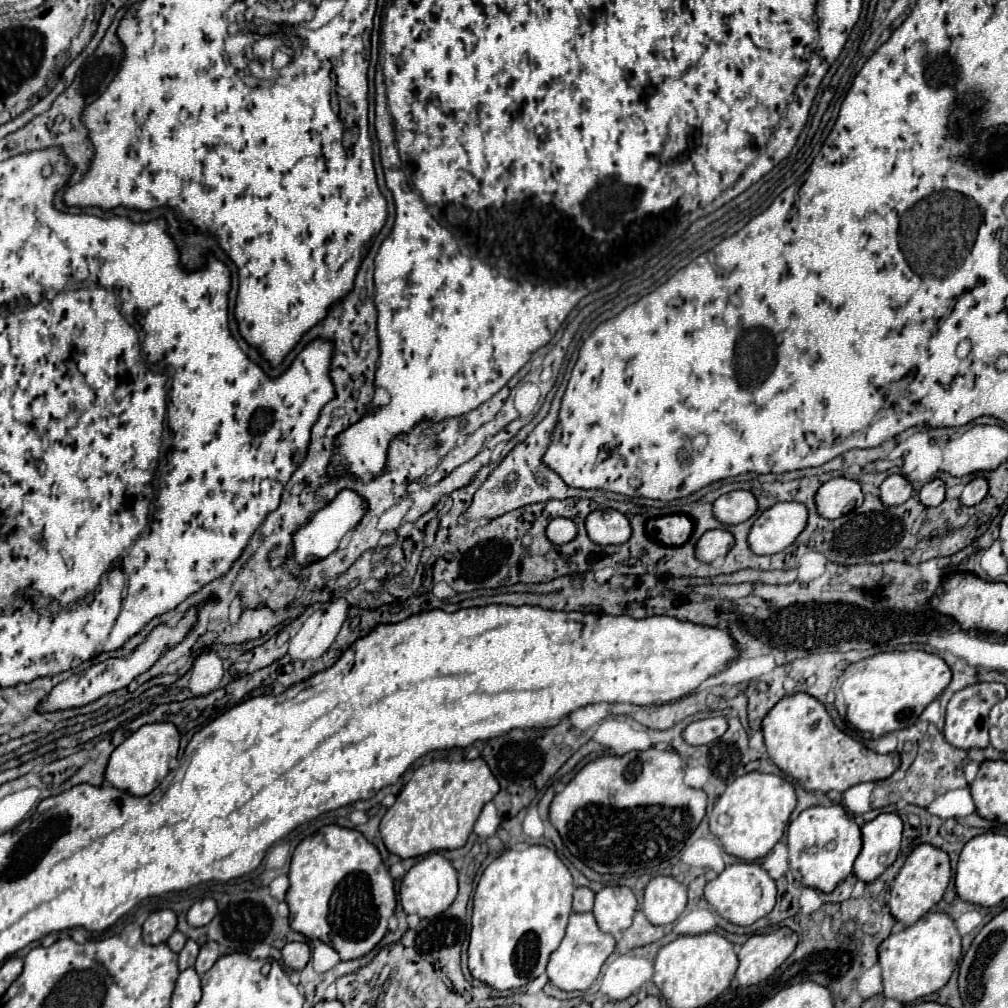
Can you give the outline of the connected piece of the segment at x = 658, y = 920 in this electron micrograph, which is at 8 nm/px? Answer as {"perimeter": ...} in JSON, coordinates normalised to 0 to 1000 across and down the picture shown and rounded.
{"perimeter":[[[653,869],[643,875],[637,903],[649,919],[669,915],[681,901],[681,879],[667,869]]]}

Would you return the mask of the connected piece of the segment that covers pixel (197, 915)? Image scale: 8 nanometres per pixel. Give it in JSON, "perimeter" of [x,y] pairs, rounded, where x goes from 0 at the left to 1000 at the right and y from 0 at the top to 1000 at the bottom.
{"perimeter":[[[202,891],[196,893],[188,903],[187,903],[187,917],[196,921],[196,919],[204,919],[214,907],[214,895],[210,891]]]}

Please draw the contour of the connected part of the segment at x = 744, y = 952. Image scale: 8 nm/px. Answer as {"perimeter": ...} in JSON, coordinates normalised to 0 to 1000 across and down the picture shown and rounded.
{"perimeter":[[[774,921],[766,927],[744,929],[732,944],[732,976],[740,980],[760,972],[788,944],[790,935],[792,929],[784,921]]]}

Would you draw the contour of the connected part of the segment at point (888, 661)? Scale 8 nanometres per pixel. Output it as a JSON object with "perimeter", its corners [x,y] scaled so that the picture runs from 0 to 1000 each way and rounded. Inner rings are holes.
{"perimeter":[[[915,645],[877,647],[847,657],[835,667],[827,683],[827,700],[859,730],[859,734],[867,734],[911,716],[915,704],[935,688],[942,673],[940,659],[929,649]]]}

